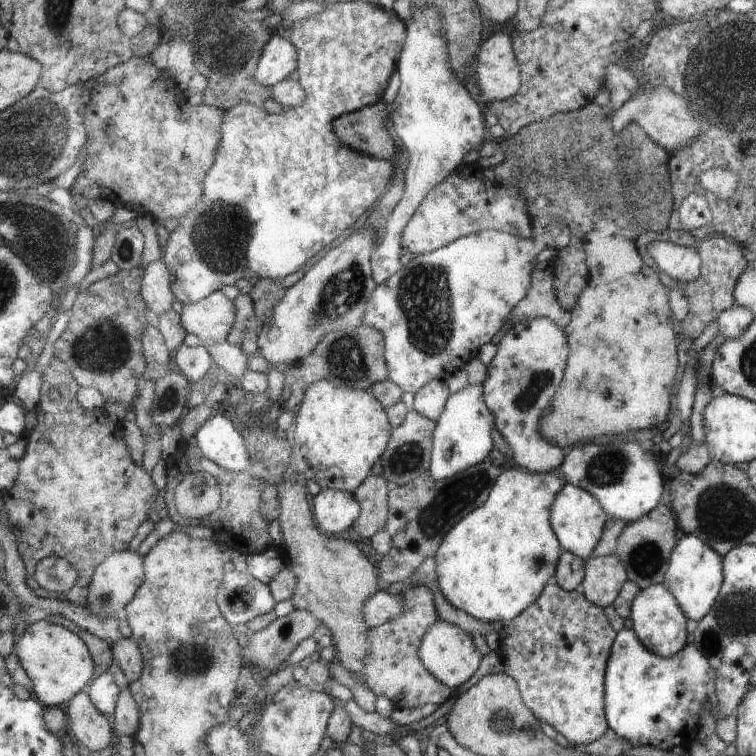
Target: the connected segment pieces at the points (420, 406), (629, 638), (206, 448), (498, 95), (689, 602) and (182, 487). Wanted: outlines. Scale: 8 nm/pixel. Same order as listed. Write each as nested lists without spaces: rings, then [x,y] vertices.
[[[433,379],[414,393],[412,409],[417,410],[418,414],[423,414],[426,418],[436,422],[440,418],[449,396],[450,391],[448,391],[446,381]]]
[[[622,629],[617,634],[617,641],[614,642],[614,658],[610,659],[610,678],[606,678],[606,714],[610,714],[610,728],[616,733],[616,736],[630,742],[633,747],[655,746],[660,750],[670,750],[674,746],[690,745],[690,740],[696,740],[696,730],[698,730],[698,720],[700,720],[700,712],[708,700],[708,696],[714,692],[714,669],[710,664],[709,659],[694,644],[685,646],[680,652],[670,655],[669,657],[661,657],[647,649],[637,637],[633,629]]]
[[[221,413],[209,418],[194,436],[202,454],[232,472],[253,469],[246,453],[244,434]]]
[[[504,30],[482,42],[474,74],[485,103],[516,96],[521,85],[520,67],[512,52],[512,40]]]
[[[684,534],[673,550],[669,570],[662,584],[675,596],[682,610],[695,621],[702,620],[713,608],[722,586],[722,558],[705,545],[702,540],[691,534]]]
[[[204,471],[189,472],[176,489],[178,512],[186,522],[212,514],[222,500],[217,480]]]

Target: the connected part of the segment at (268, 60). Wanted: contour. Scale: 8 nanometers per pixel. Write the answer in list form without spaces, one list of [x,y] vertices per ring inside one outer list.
[[[276,32],[266,45],[266,54],[262,54],[262,62],[258,63],[258,84],[273,87],[284,81],[297,69],[297,49],[289,41]]]

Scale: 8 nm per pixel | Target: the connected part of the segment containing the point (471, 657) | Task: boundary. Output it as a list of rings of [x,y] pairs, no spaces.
[[[441,618],[433,623],[434,630],[430,630],[430,634],[425,634],[426,642],[421,642],[421,661],[426,662],[426,666],[430,666],[430,670],[434,670],[434,674],[438,674],[438,678],[442,678],[442,683],[446,686],[451,689],[458,688],[478,670],[482,654],[476,650],[470,634],[459,626],[443,621]]]

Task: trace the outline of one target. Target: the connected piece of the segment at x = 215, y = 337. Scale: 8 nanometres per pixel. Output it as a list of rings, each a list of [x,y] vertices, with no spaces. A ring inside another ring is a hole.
[[[216,293],[204,301],[184,305],[179,314],[181,325],[187,333],[196,334],[202,346],[226,341],[236,323],[237,307],[222,293]]]

